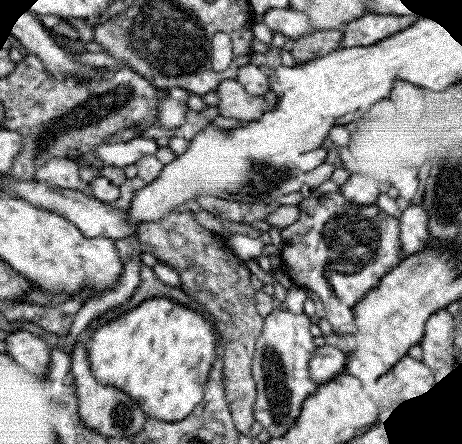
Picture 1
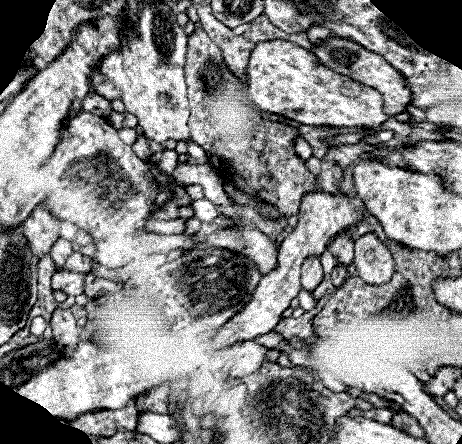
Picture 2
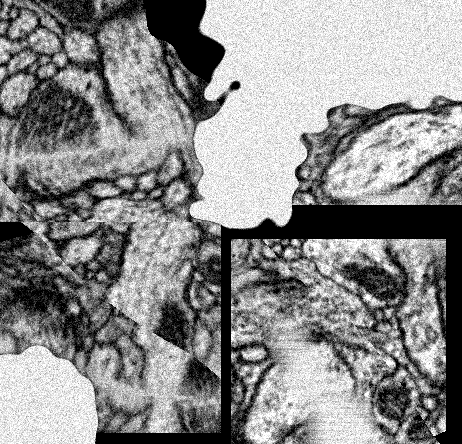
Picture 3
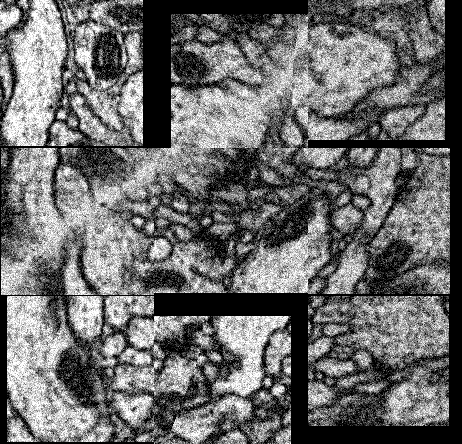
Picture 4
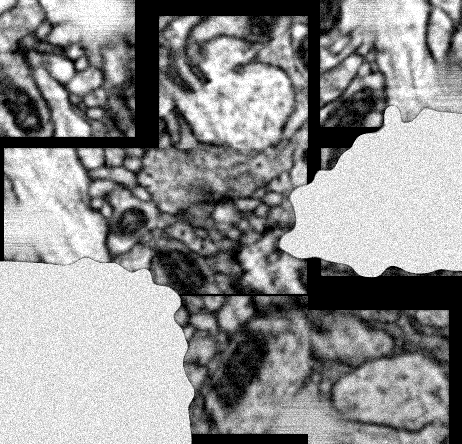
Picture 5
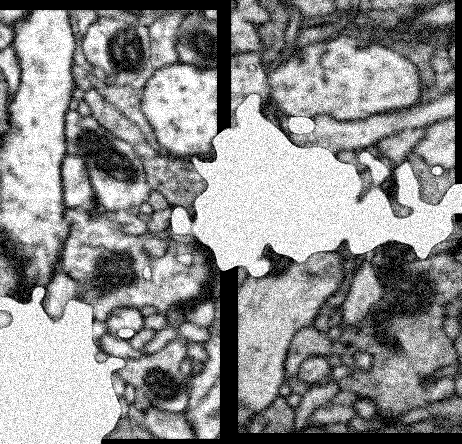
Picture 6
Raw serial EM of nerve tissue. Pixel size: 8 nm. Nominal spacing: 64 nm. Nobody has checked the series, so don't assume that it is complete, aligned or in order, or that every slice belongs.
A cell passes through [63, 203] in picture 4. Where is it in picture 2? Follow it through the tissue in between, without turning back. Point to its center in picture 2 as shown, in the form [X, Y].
[101, 85]

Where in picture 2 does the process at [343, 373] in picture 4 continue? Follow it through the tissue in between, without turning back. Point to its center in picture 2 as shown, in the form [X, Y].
[164, 430]

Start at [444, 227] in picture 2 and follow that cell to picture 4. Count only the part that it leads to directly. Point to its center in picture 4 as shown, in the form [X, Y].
[322, 68]

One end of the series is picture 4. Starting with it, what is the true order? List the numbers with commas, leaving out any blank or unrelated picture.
4, 6, 5, 1, 3, 2

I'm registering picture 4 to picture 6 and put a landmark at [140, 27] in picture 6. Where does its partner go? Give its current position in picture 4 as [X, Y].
[117, 31]

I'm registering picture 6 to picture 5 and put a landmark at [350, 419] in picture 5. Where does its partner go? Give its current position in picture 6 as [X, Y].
[409, 105]

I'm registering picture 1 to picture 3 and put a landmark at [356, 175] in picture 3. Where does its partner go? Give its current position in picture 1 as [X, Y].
[1, 221]

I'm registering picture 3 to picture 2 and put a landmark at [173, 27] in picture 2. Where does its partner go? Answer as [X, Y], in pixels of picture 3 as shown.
[385, 302]

